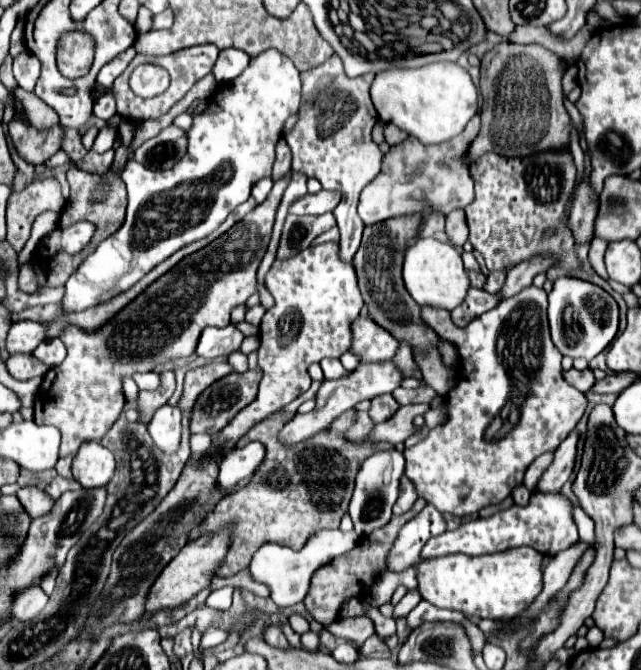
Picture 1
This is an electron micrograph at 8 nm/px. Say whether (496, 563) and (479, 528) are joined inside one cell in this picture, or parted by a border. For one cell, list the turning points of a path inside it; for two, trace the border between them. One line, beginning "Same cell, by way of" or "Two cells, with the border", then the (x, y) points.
Two cells, with the border (420, 561), (431, 561), (433, 558), (447, 557), (451, 554), (466, 554), (472, 557), (480, 557), (527, 546), (534, 548), (537, 552), (544, 555)

